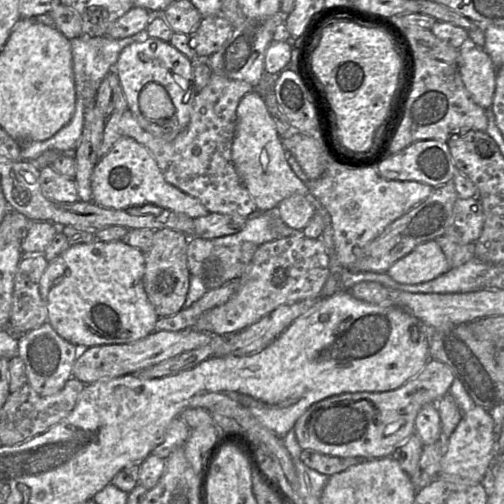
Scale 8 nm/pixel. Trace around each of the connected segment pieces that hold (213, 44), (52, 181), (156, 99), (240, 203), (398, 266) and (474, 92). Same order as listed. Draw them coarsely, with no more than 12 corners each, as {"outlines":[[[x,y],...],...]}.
{"outlines":[[[221,15],[202,17],[189,35],[199,57],[223,46],[232,25]],[[51,165],[40,170],[45,197],[73,203],[78,197],[75,178]],[[147,83],[139,107],[149,120],[171,118],[175,107],[166,89]],[[213,73],[171,141],[129,109],[105,124],[150,152],[168,183],[209,213],[258,209],[233,165],[247,82]],[[436,241],[417,246],[387,274],[421,284],[450,271]],[[474,43],[459,48],[457,69],[472,100],[491,108],[496,67]]]}

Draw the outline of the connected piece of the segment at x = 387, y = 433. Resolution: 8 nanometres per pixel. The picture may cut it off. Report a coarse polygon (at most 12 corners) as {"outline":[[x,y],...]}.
{"outline":[[429,359],[400,388],[314,403],[293,430],[302,450],[390,457],[453,371]]}

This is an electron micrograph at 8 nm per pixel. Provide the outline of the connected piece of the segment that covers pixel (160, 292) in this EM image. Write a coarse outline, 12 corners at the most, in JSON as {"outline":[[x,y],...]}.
{"outline":[[154,230],[143,284],[159,317],[183,309],[189,236]]}

